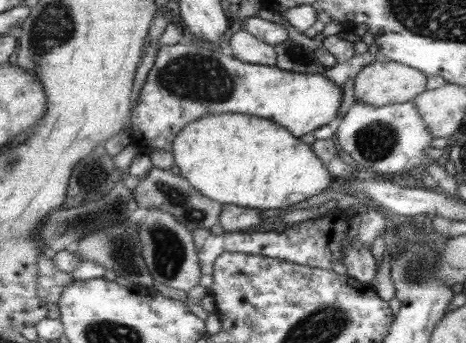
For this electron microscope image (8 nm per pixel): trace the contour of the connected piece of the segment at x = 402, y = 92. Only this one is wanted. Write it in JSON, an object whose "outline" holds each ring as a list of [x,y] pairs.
{"outline":[[[388,60],[370,61],[355,77],[354,96],[357,102],[380,108],[388,104],[402,104],[410,102],[416,96],[426,92],[426,75],[408,65],[398,64]]]}

